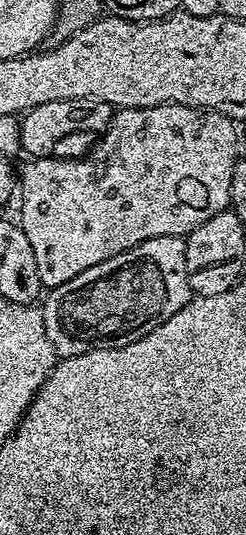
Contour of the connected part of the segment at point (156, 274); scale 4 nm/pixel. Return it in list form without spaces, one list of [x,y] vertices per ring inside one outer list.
[[[158,237],[128,253],[105,259],[105,263],[97,263],[94,272],[103,274],[92,276],[92,281],[80,289],[72,288],[67,302],[59,309],[59,325],[64,335],[79,347],[116,349],[161,327],[193,297],[187,278],[186,246],[182,237]]]

